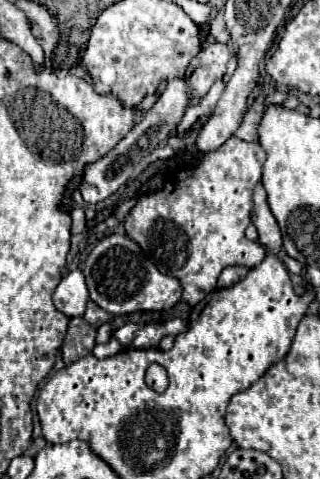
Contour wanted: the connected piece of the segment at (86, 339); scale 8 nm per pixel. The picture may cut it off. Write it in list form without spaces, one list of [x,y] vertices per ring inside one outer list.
[[[83,317],[69,319],[67,335],[61,345],[61,355],[63,355],[65,365],[71,365],[79,361],[81,357],[85,357],[87,353],[91,353],[95,345],[95,335],[97,335],[97,329],[89,325]]]

